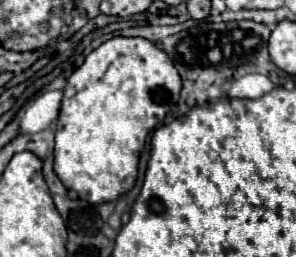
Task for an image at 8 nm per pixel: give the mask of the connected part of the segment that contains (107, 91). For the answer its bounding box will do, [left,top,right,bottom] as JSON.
[55,36,181,204]

